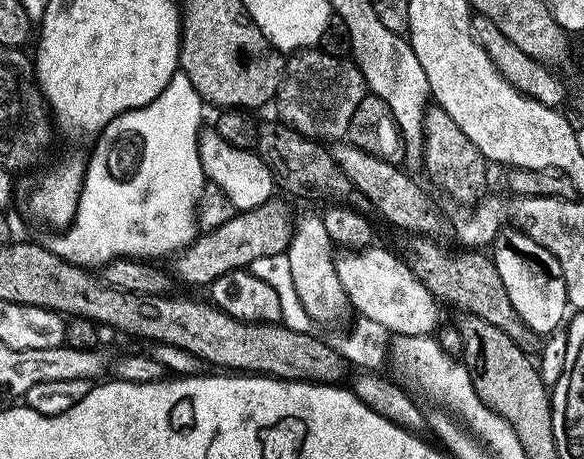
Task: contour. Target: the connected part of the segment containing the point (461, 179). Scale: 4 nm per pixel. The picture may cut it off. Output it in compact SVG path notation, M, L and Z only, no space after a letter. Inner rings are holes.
M426 106L425 109L425 146L423 148L424 166L437 171L441 187L454 199L457 205L476 205L486 198L489 187L489 160L475 149L475 144L467 138L467 133L451 121L451 117L442 107Z

